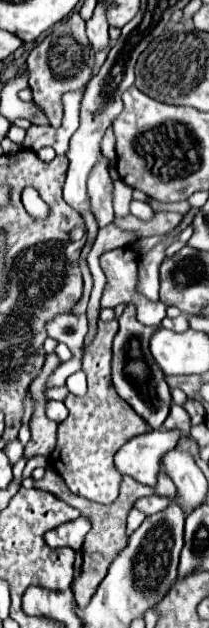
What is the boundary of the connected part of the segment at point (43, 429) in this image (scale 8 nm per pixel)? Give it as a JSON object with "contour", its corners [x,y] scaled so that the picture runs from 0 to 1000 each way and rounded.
{"contour":[[[234,565],[215,572],[215,581],[196,588],[196,594],[167,600],[167,607],[148,610],[148,626],[167,635],[167,658],[158,667],[139,674],[148,680],[148,699],[115,715],[115,723],[129,731],[158,726],[234,728],[268,710],[278,675],[244,667],[225,667],[215,661],[215,635],[206,635],[206,616],[225,600],[244,597],[244,591],[282,581],[273,565]]]}

